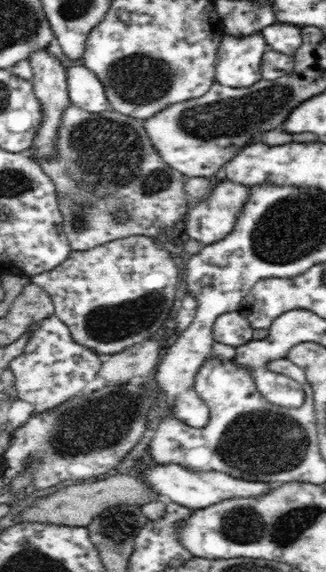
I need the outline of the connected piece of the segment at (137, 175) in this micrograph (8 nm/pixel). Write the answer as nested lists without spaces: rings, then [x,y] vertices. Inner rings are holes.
[[[71,104],[61,113],[57,127],[55,151],[49,157],[34,155],[34,146],[28,155],[37,161],[55,186],[57,207],[63,216],[62,228],[71,251],[89,250],[104,243],[132,235],[155,237],[163,227],[185,219],[189,197],[183,189],[186,177],[168,167],[151,146],[143,127],[143,120],[123,115],[114,110],[89,113]]]

